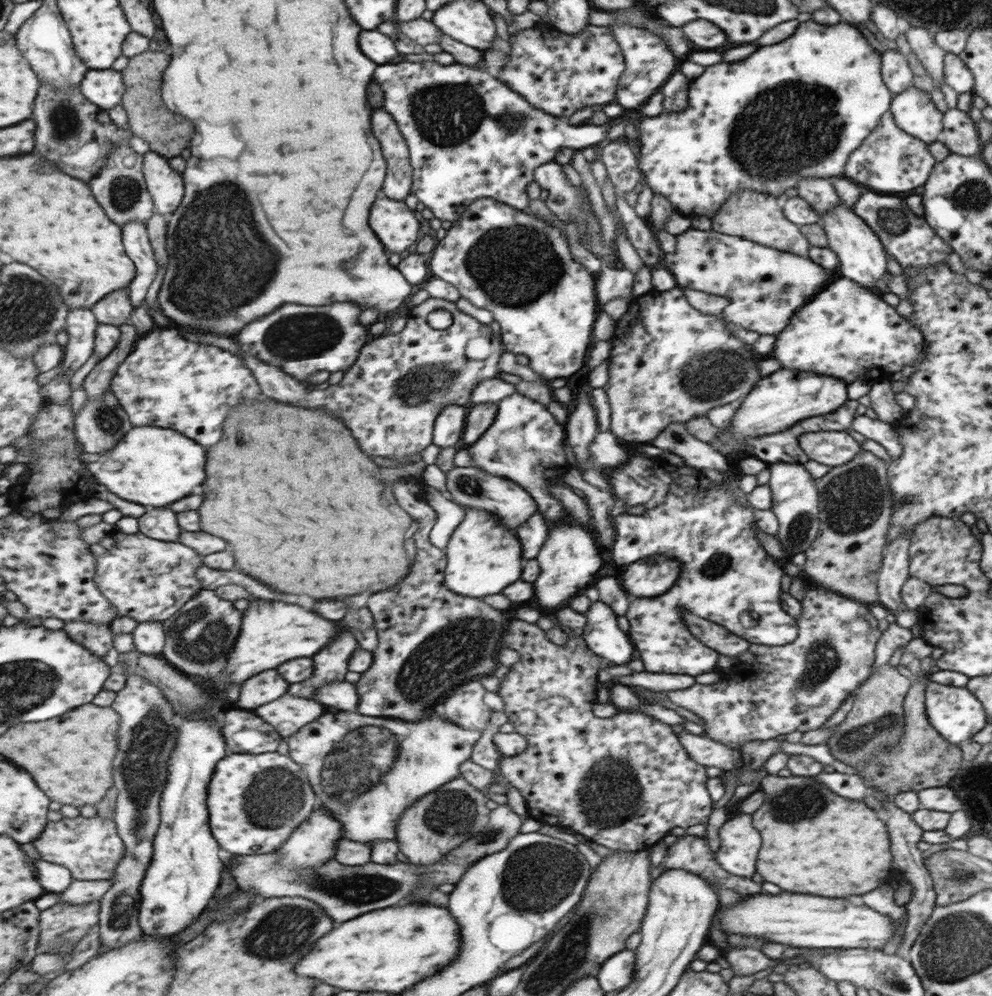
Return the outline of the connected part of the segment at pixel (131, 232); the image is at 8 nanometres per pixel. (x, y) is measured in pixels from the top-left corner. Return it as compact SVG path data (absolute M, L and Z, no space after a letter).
M127 222L124 230L125 248L128 255L136 262L138 275L130 284L129 298L135 308L143 306L147 300L147 290L155 282L155 274L159 272L159 261L155 257L148 232L147 222Z

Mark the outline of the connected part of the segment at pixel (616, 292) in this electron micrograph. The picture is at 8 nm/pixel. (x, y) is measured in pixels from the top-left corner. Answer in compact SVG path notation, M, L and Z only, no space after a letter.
M595 256L600 261L597 273L596 294L601 304L613 298L631 298L633 286L633 273L627 269L612 269L605 260Z

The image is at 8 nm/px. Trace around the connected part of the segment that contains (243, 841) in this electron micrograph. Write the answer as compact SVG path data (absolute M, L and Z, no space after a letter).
M233 754L217 765L217 778L209 792L209 812L213 814L213 834L225 850L235 855L274 853L292 837L293 832L311 818L318 795L308 772L291 755Z

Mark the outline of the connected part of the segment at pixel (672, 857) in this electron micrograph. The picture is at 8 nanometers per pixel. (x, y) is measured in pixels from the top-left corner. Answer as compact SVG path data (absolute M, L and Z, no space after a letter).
M684 834L667 846L666 857L654 867L655 872L665 870L687 870L691 874L707 878L709 883L717 888L729 888L737 894L749 896L761 890L753 880L741 878L723 872L715 859L715 854L709 849L705 837Z

